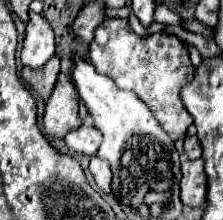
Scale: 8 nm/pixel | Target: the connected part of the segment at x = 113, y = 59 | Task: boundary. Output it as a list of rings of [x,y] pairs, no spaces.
[[[106,18],[94,32],[88,62],[94,64],[96,72],[110,76],[118,88],[136,92],[136,96],[140,96],[140,100],[144,100],[144,104],[150,108],[150,112],[156,114],[156,120],[172,140],[186,136],[186,130],[192,124],[192,116],[182,106],[178,94],[180,88],[192,80],[194,66],[180,38],[170,34],[138,36],[132,32],[128,20]]]

